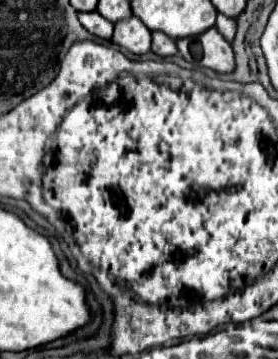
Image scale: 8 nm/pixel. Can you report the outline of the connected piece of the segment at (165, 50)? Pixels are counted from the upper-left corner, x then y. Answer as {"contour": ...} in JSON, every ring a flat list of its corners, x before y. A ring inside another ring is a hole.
{"contour":[[153,32,153,44,151,44,151,50,159,56,173,56,177,54,177,46,175,46,175,40,165,36,163,32]]}

